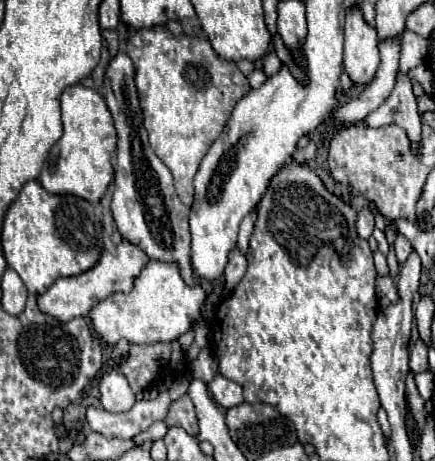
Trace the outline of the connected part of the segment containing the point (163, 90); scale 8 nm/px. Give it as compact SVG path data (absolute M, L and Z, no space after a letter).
M151 27L151 29L141 29L141 31L131 33L131 37L127 41L127 53L133 59L133 65L137 71L135 83L139 89L139 101L143 107L143 117L145 117L145 127L149 133L151 147L155 151L155 155L173 173L175 191L177 191L179 199L185 205L191 205L193 177L199 169L199 163L205 157L205 153L209 151L213 139L217 139L219 133L223 131L237 99L243 97L243 87L245 87L245 93L251 89L249 81L237 69L237 65L233 61L223 61L219 57L207 39L189 37L189 35L175 37L165 27Z

